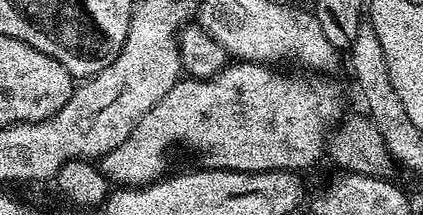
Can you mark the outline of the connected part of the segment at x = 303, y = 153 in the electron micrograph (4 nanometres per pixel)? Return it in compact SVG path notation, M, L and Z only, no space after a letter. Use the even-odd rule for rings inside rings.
M236 61L224 66L212 78L200 80L188 77L169 88L162 100L148 114L141 116L125 144L117 144L113 152L103 155L105 166L97 168L105 168L109 176L115 176L115 182L129 180L129 188L149 186L168 173L167 150L173 149L175 142L180 142L181 145L192 146L203 154L211 154L215 161L212 163L219 168L242 170L248 174L265 170L303 172L306 166L313 165L325 154L327 126L323 122L311 122L311 117L315 114L315 98L329 102L334 94L334 88L323 82L307 83L299 74L278 74L263 62Z

